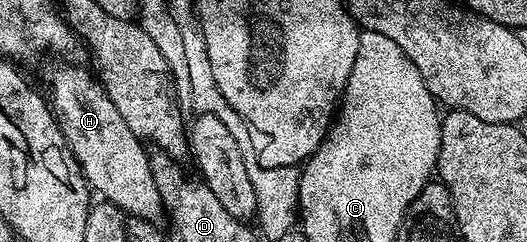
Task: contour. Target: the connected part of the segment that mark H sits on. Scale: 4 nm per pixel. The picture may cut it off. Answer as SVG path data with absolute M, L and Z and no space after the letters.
M79 67L57 69L51 77L49 102L61 134L64 135L69 149L80 163L81 171L90 188L96 194L98 192L97 195L102 200L119 207L126 216L142 221L159 220L158 218L164 214L164 205L155 184L154 173L151 171L150 154L148 150L145 151L146 146L141 138L137 137L124 122L123 115L116 110L115 103L111 102L100 82L90 72L88 74Z

